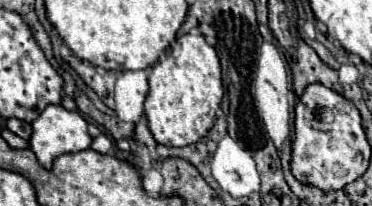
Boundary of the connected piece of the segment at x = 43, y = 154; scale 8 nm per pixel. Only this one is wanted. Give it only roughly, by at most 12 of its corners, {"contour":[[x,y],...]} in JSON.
{"contour":[[49,104],[33,120],[29,148],[43,168],[93,138],[77,110]]}

